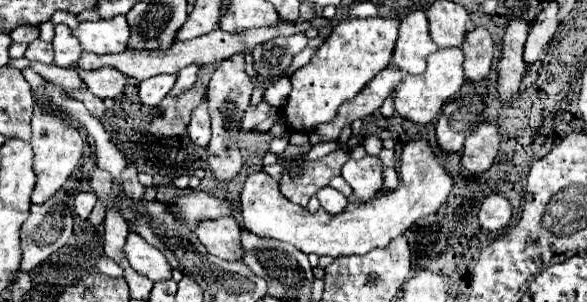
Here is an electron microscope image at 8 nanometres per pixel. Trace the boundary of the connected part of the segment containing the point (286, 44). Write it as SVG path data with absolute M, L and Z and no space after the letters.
M303 32L293 36L279 36L269 42L259 44L253 50L253 68L263 78L279 78L283 76L283 68L287 68L297 52L307 46L307 36Z

